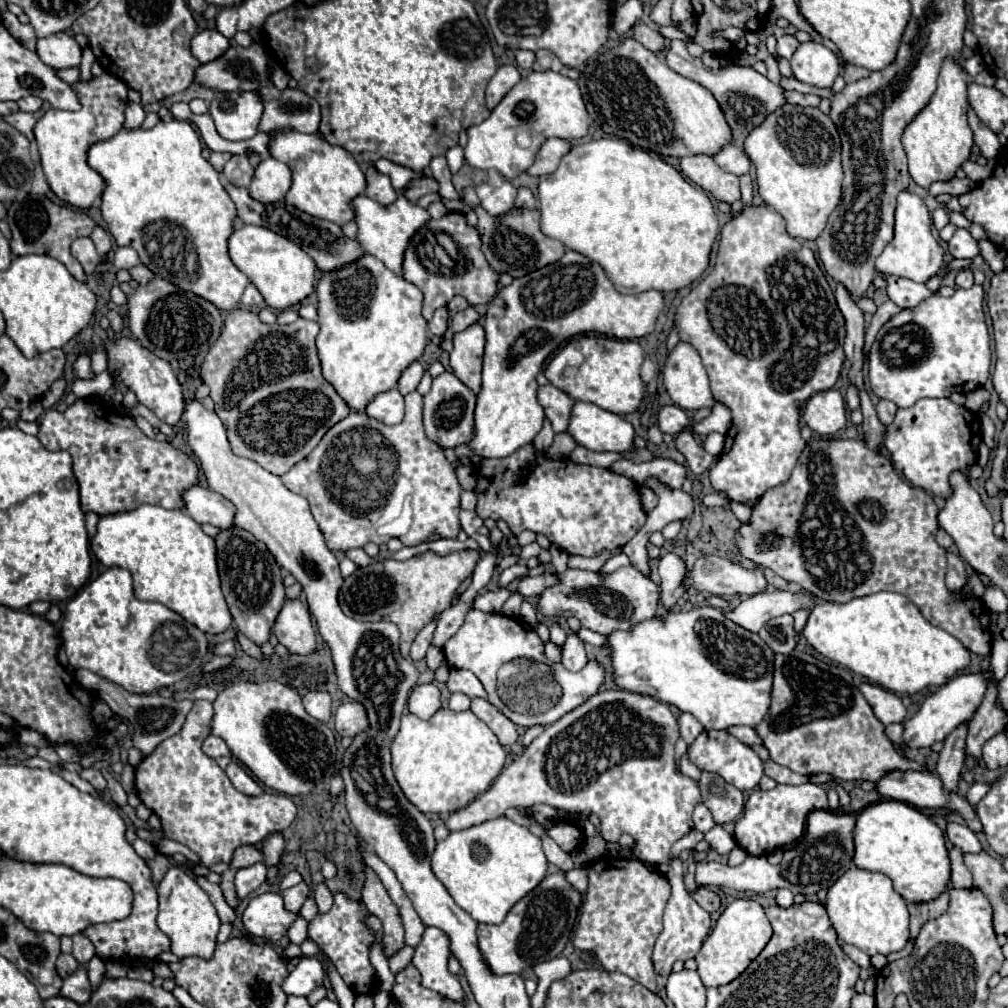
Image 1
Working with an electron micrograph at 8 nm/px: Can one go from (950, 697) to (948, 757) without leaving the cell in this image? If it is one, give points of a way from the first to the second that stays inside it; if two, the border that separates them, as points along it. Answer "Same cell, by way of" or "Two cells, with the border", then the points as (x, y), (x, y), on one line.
Two cells, with the border (943, 742), (957, 726), (968, 721)

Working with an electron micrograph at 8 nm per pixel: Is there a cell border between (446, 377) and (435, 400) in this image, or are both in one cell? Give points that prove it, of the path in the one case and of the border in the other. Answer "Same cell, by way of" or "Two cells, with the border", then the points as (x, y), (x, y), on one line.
Same cell, by way of (436, 388)

